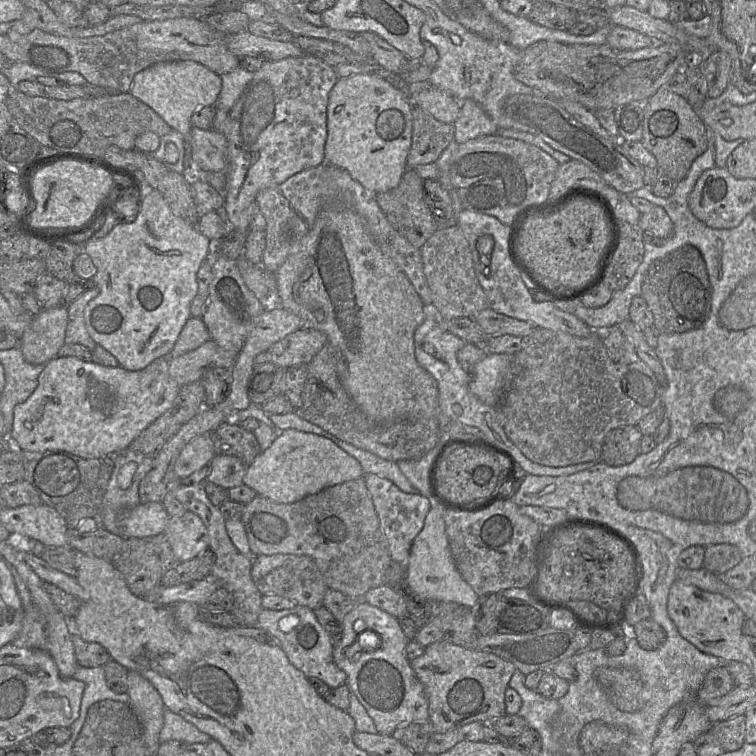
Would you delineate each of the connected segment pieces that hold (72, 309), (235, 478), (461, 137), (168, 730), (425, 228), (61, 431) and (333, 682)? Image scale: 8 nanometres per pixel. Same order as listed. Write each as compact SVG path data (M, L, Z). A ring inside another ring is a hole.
M97 287L85 290L74 302L67 306L68 324L66 328L65 343L82 344L93 350L96 342L89 335L85 319L84 309L86 305L99 294Z
M215 455L210 461L210 471L206 480L230 489L243 484L247 466L237 457L231 455Z
M471 99L460 102L459 116L453 125L454 140L458 144L479 136L493 135L498 132L496 124L481 106Z
M165 708L164 725L159 735L159 742L178 740L186 744L207 743L212 739L208 734L201 732L193 724L184 720Z
M413 169L406 170L396 188L377 194L377 203L391 226L417 249L421 249L438 230L438 224L424 200L423 179Z
M191 316L184 324L172 351L155 359L142 370L109 367L72 356L52 358L44 364L34 392L26 401L14 407L13 425L9 434L11 442L22 451L63 452L83 459L124 451L145 428L167 411L176 399L180 385L169 375L170 360L198 348L209 339L208 329L202 318Z
M295 606L286 610L262 609L257 626L266 631L286 654L290 663L307 678L314 677L336 688L347 682L347 675L333 661L331 635L317 621L313 610Z

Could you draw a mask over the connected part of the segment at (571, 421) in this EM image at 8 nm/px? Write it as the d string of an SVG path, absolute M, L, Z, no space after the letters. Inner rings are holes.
M534 326L532 332L523 338L523 348L515 354L515 366L500 388L496 407L498 422L506 436L535 463L565 467L600 461L602 445L610 431L636 426L640 419L662 406L663 386L625 336L623 356L617 362L610 358L602 337L595 332L588 337L577 337Z

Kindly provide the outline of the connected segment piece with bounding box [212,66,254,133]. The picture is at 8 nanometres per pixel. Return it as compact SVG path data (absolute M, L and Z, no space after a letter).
M240 66L235 70L220 75L222 88L214 103L214 121L212 128L218 132L224 132L225 119L242 94L245 87L253 78L254 72Z

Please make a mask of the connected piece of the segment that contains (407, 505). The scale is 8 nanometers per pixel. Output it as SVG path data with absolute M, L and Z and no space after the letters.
M364 473L363 478L371 495L380 523L380 530L387 541L391 560L402 566L407 566L412 542L422 530L426 515L432 507L433 501L428 496L421 495L420 493L405 493L392 481L380 478L375 474Z

